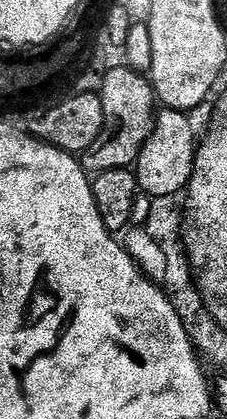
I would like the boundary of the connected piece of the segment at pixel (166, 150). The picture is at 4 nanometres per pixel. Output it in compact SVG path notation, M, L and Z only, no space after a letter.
M162 108L156 114L153 130L145 140L145 146L137 157L135 172L137 183L142 194L149 193L150 198L180 194L188 186L193 174L193 160L197 157L198 138L193 138L193 125L188 121L186 114L180 109Z

